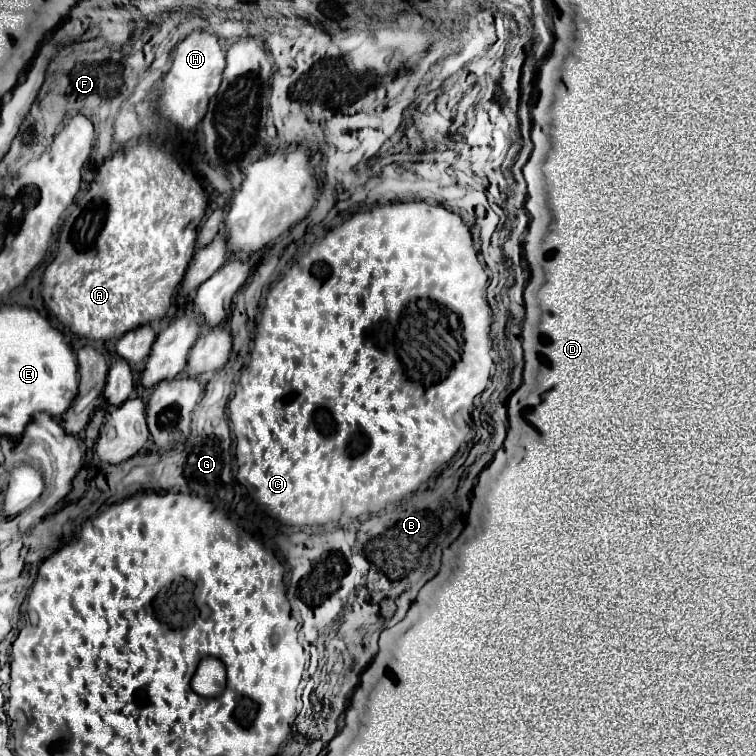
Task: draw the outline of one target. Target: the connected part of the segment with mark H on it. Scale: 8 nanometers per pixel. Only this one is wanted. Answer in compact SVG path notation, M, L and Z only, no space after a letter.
M197 30L181 40L173 50L173 64L169 72L163 74L161 106L157 114L179 130L195 130L195 126L207 114L209 100L217 94L221 84L221 74L225 68L225 54L221 50L219 38L215 34Z

